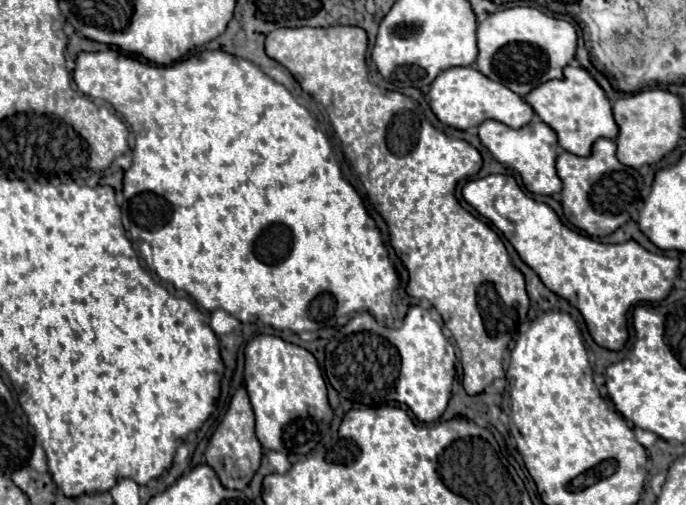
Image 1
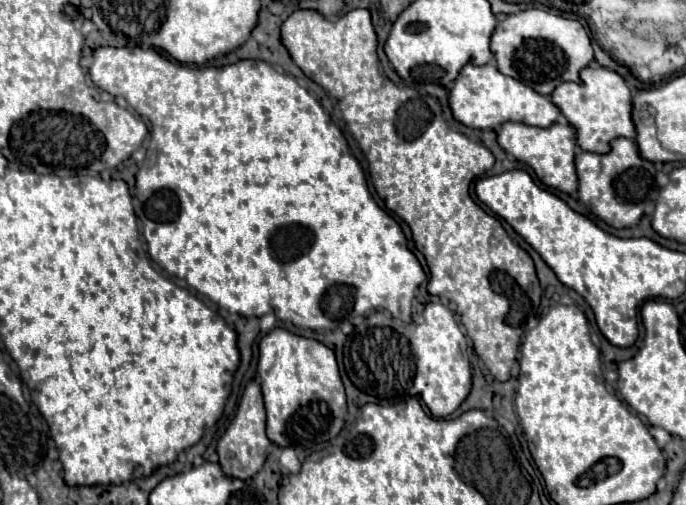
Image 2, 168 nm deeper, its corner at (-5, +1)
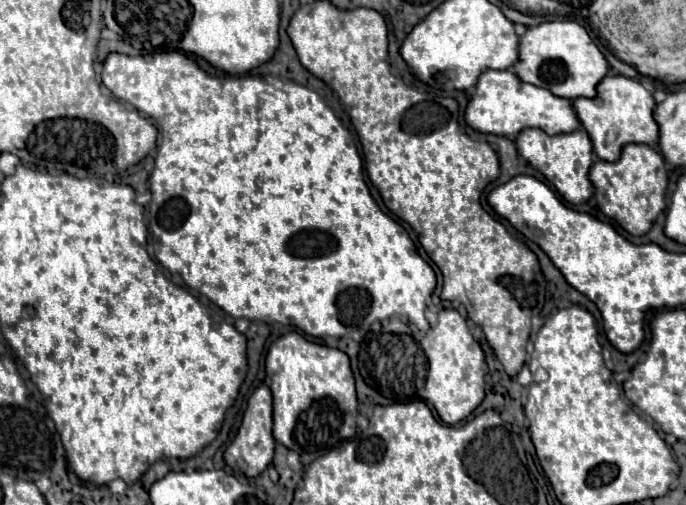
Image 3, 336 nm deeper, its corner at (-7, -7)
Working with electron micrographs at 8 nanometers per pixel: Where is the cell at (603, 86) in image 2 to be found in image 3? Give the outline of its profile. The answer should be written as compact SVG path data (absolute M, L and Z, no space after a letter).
M607 76L599 82L595 98L577 98L575 110L583 124L583 128L589 132L595 154L607 162L615 162L621 156L621 148L625 144L637 142L637 144L657 144L659 140L659 126L653 118L655 110L655 96L649 92L641 82L631 80L627 76Z

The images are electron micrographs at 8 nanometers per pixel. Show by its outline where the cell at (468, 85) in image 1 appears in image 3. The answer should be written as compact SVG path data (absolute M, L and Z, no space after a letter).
M487 70L479 76L477 90L465 110L465 120L479 132L493 132L507 138L515 138L523 128L541 128L549 136L581 128L571 100L551 94L547 88L521 82L513 70Z

